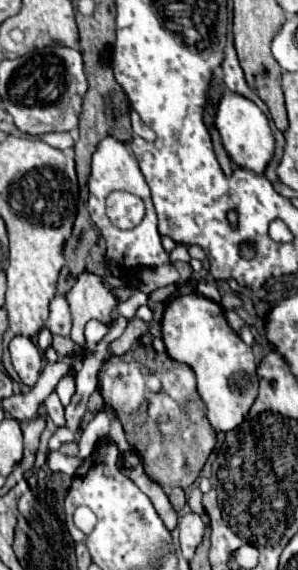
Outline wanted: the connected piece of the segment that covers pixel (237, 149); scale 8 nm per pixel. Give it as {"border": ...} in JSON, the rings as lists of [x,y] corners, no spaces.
{"border":[[[226,94],[220,100],[218,112],[216,112],[216,128],[222,136],[224,148],[230,154],[230,158],[242,166],[248,168],[256,174],[264,174],[268,162],[274,158],[274,148],[276,148],[276,140],[272,136],[270,130],[270,122],[266,118],[266,114],[248,98],[240,96],[240,94]]]}

